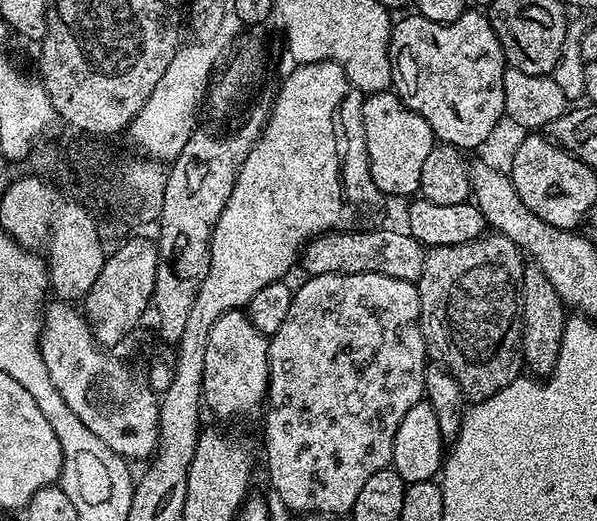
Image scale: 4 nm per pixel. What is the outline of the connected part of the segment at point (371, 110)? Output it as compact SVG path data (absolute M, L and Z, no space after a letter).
M383 90L369 94L362 104L362 128L366 136L366 152L370 164L370 176L380 193L415 195L422 180L422 163L430 156L434 135L430 124L418 116L394 92Z

